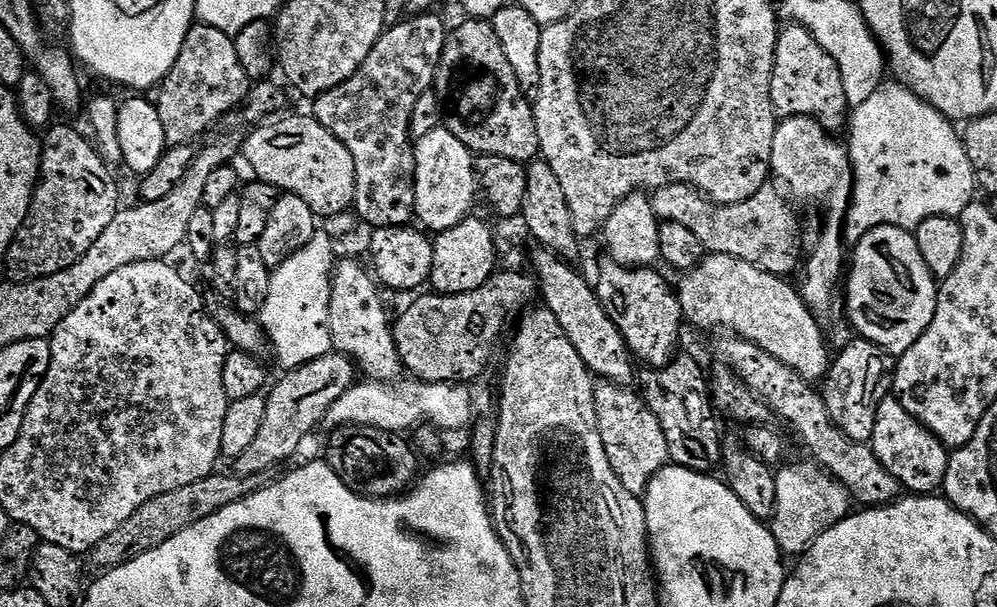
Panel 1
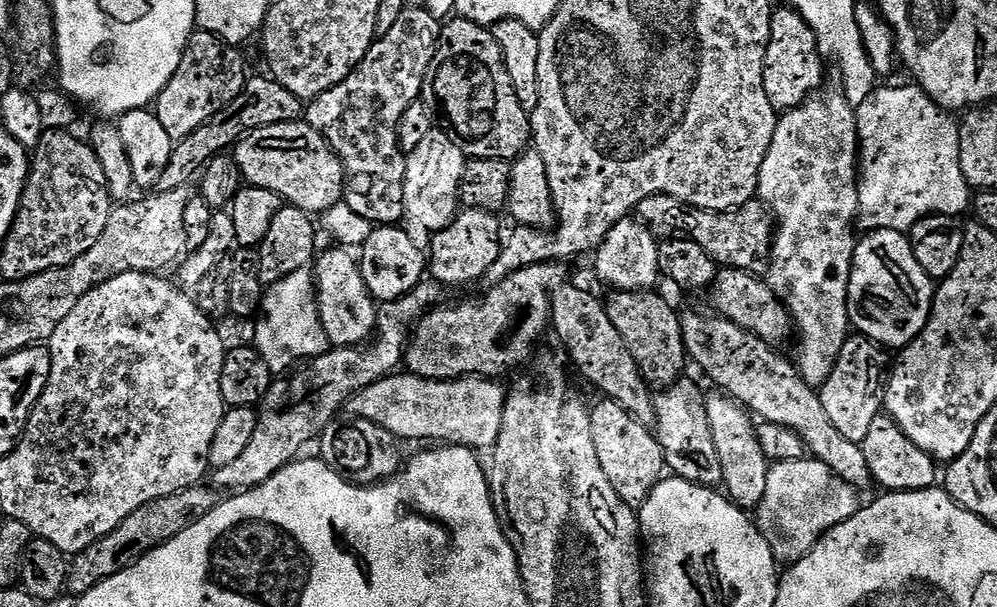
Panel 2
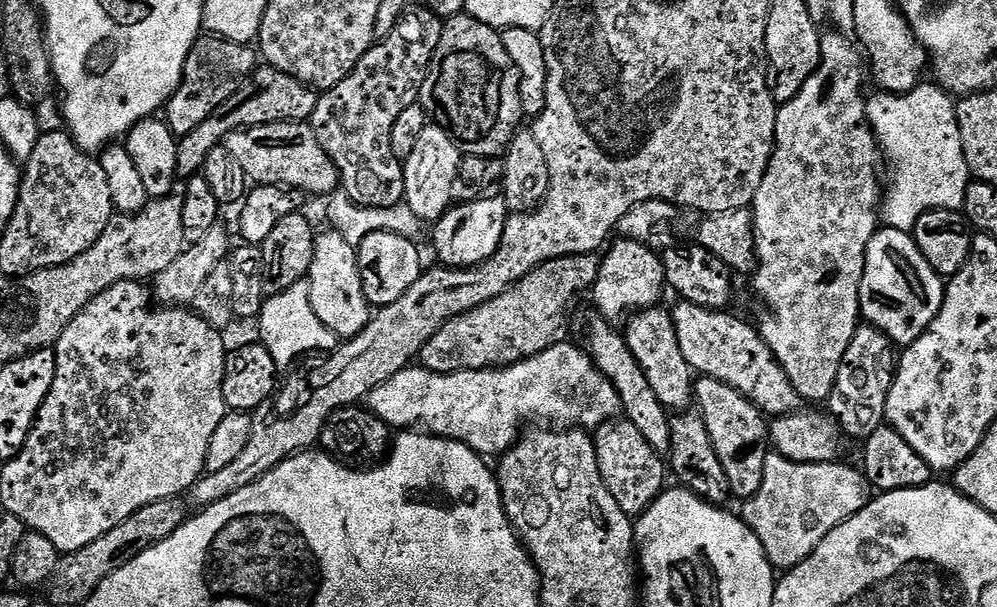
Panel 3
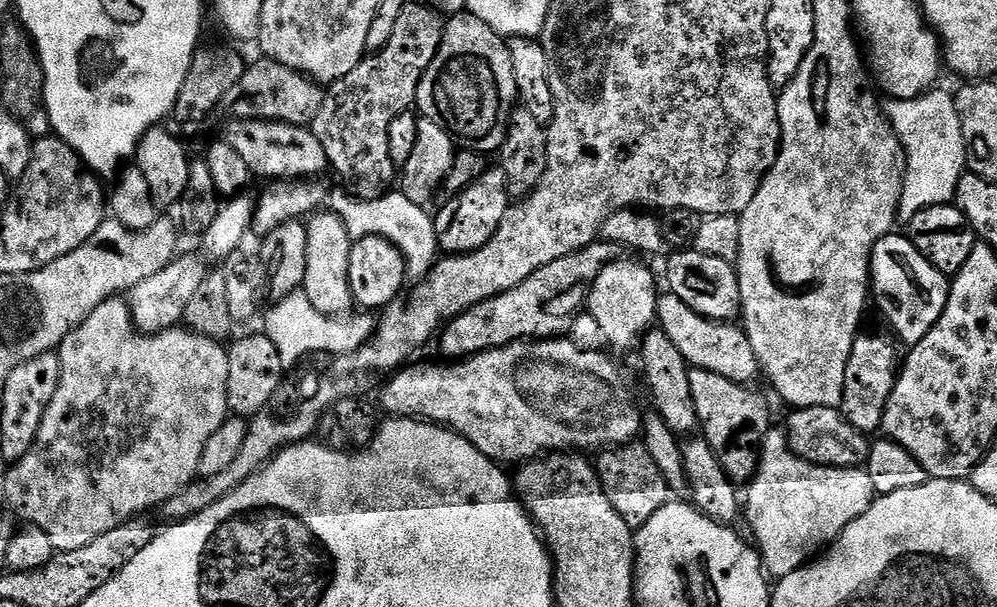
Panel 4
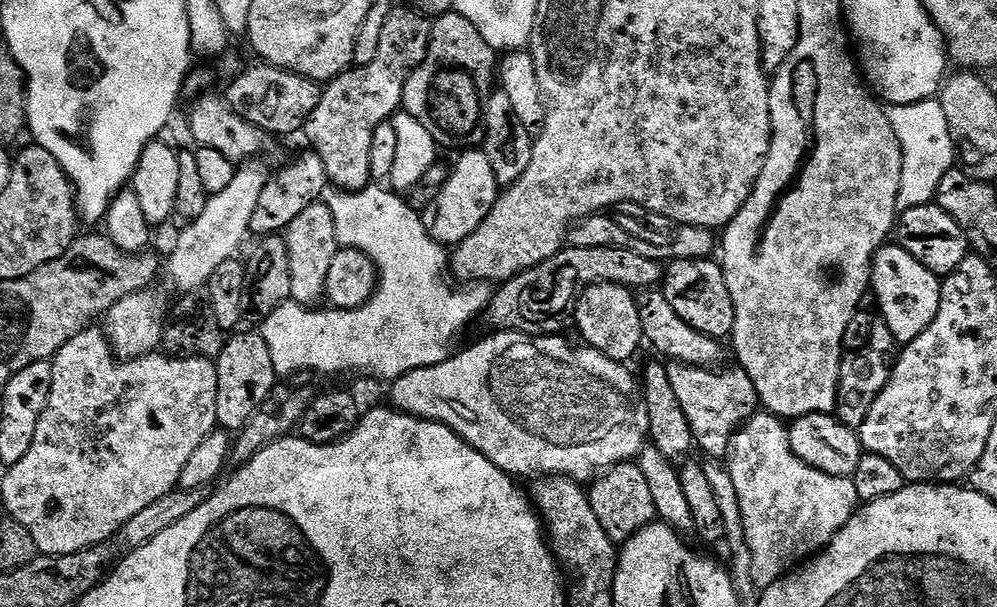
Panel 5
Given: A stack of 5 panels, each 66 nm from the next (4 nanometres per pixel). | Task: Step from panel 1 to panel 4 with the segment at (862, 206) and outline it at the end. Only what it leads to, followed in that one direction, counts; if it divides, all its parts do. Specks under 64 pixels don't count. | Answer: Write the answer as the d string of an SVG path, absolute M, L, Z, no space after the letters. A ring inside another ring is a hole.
M938 89L914 99L889 99L883 105L884 114L905 150L903 190L897 212L897 219L904 224L912 221L922 209L951 203L967 167L967 148L955 97Z

